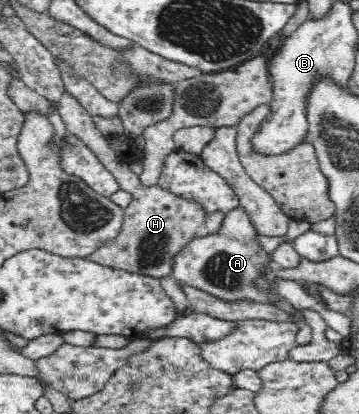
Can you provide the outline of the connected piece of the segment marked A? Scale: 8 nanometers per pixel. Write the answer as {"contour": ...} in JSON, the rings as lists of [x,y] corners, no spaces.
{"contour":[[[242,207],[230,211],[223,219],[220,234],[197,235],[192,241],[184,245],[184,249],[174,255],[171,263],[171,275],[181,284],[188,284],[210,292],[220,298],[228,300],[237,300],[250,298],[258,302],[267,302],[267,297],[277,294],[273,288],[273,275],[268,269],[263,269],[263,274],[270,277],[269,292],[252,285],[252,279],[260,274],[260,267],[265,259],[269,258],[273,263],[271,256],[267,255],[258,244],[256,244],[255,235],[257,231],[252,227],[250,220]]]}

